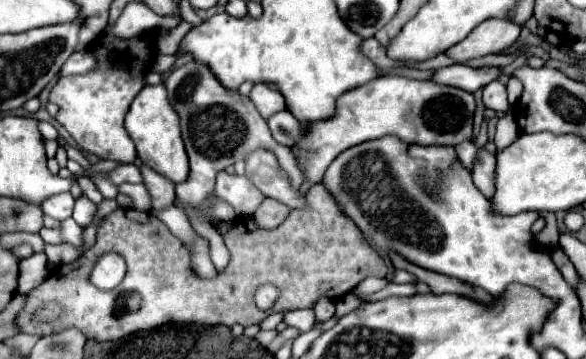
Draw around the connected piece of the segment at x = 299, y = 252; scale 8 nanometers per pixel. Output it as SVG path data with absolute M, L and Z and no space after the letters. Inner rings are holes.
M317 183L309 189L307 207L301 211L291 211L289 217L279 227L263 229L253 219L253 229L249 229L249 221L239 217L237 223L233 223L233 227L223 235L223 239L231 253L229 265L223 271L217 271L217 275L213 279L201 279L191 269L191 249L181 239L177 239L167 229L167 225L163 221L159 221L157 217L151 217L145 211L119 207L109 217L105 217L105 221L101 223L101 227L97 231L97 243L89 251L85 251L77 261L59 265L61 269L59 267L53 269L53 275L47 277L47 281L43 285L39 285L37 289L33 289L27 295L27 303L21 311L21 315L17 317L17 323L19 323L21 331L35 333L35 335L49 335L49 333L61 331L65 327L77 327L77 329L85 331L87 339L97 339L97 341L109 341L109 339L115 341L115 339L121 339L135 331L155 329L163 323L207 323L207 325L219 323L219 325L227 325L227 327L241 323L247 327L253 323L261 323L267 315L283 311L283 309L313 307L319 301L319 297L339 299L345 293L349 293L351 289L355 289L365 277L385 277L385 263L381 263L381 257L377 257L377 253L365 243L365 239L361 239L361 233L351 223L351 219L341 215L335 199L325 191L325 187L321 183ZM107 251L119 253L127 263L127 275L113 291L97 289L89 281L89 273L91 273L95 261L101 255L105 255ZM265 283L273 283L275 287L281 289L281 295L271 311L259 311L253 301L255 289ZM123 293L139 293L143 299L141 307L131 313L127 307L119 305L117 297ZM51 301L61 305L63 313L57 319L47 321L47 323L33 321L35 311Z

